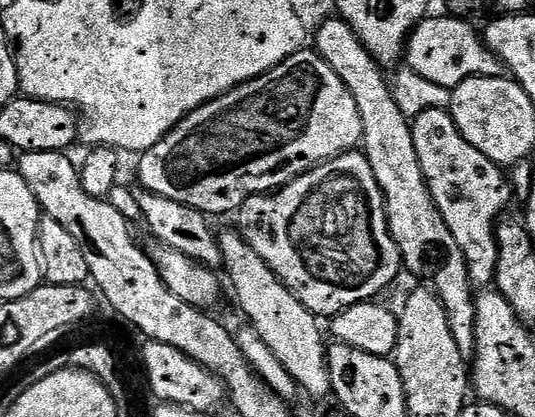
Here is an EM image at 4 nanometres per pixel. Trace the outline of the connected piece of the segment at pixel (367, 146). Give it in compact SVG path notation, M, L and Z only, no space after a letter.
M326 20L313 33L312 44L324 62L340 74L344 86L348 86L356 102L356 110L360 110L361 147L372 166L372 174L376 174L382 195L386 197L386 221L402 255L403 265L430 280L426 282L440 298L448 314L448 326L452 330L452 338L456 338L456 346L460 346L460 354L473 357L476 346L476 289L468 278L464 254L460 246L456 246L456 238L452 238L452 230L448 230L420 170L416 142L412 142L412 120L397 105L391 81L388 76L386 80L382 73L385 72L383 65L372 58L364 42L360 42L345 20Z

